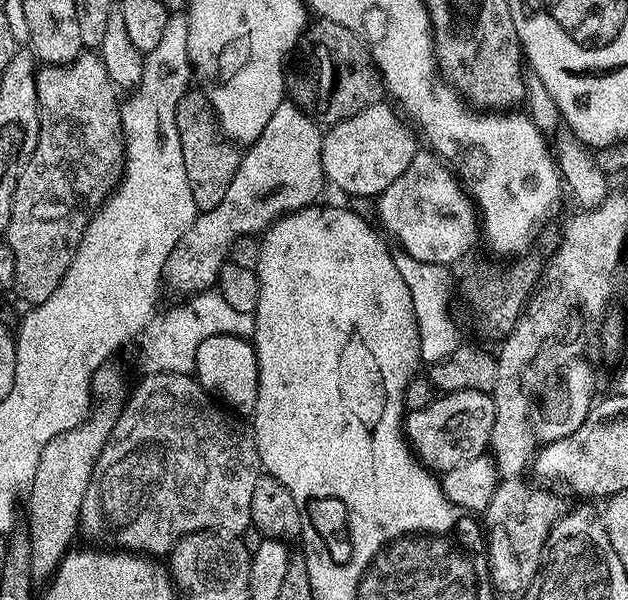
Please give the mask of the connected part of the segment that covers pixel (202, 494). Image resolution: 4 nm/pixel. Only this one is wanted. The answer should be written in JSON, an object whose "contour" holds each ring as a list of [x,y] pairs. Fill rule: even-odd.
{"contour":[[[177,372],[171,374],[148,374],[148,377],[137,386],[136,393],[132,396],[132,405],[129,408],[127,405],[126,414],[119,417],[117,426],[112,432],[112,437],[106,442],[106,446],[94,466],[94,474],[90,478],[90,486],[86,490],[84,501],[82,502],[80,528],[84,530],[88,528],[88,532],[92,536],[105,536],[106,539],[113,540],[116,543],[113,545],[117,549],[137,554],[147,554],[153,558],[167,557],[171,553],[173,546],[183,536],[189,536],[195,532],[223,529],[228,534],[243,534],[249,531],[252,523],[250,498],[254,498],[254,486],[258,482],[258,478],[262,475],[262,469],[258,446],[256,445],[256,437],[251,427],[245,421],[243,424],[242,421],[235,420],[235,418],[240,419],[233,415],[231,411],[221,407],[191,375],[183,376]],[[155,420],[156,432],[154,429],[148,428]]]}

